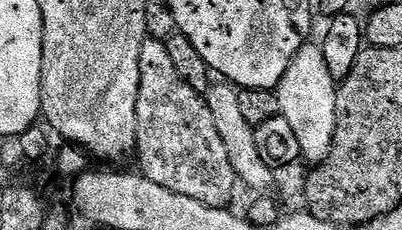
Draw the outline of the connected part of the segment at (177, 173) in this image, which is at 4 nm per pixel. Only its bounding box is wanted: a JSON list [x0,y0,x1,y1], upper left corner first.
[135,38,239,207]

